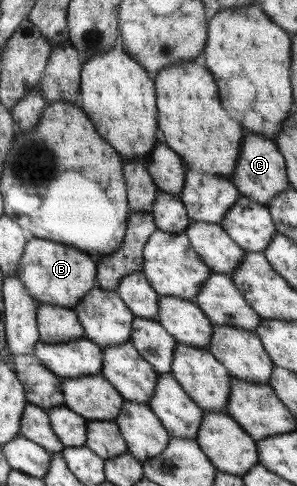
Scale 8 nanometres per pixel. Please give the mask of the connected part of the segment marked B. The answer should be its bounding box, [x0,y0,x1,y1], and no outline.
[16,237,96,310]

